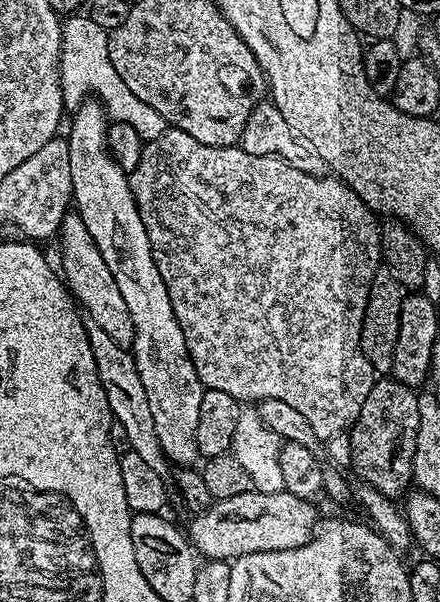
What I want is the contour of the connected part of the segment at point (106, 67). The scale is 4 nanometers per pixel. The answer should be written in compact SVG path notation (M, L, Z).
M89 16L78 17L74 18L75 37L62 42L61 88L66 108L76 110L90 96L88 93L95 93L98 96L94 96L101 102L106 116L112 122L131 125L139 133L142 142L146 143L161 136L169 127L166 119L145 101L136 97L115 71L110 59L108 32L100 29Z

